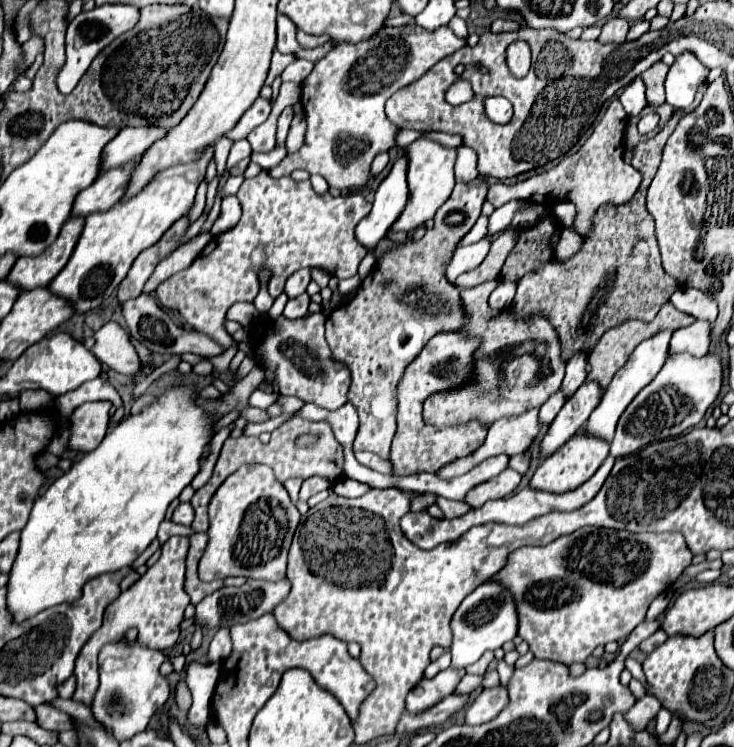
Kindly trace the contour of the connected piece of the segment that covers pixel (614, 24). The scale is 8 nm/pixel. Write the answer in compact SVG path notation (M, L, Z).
M609 18L601 26L601 34L599 34L597 42L601 42L601 44L611 44L611 42L621 44L621 42L625 42L625 36L627 36L629 28L631 26L629 26L627 20L623 20L623 18Z

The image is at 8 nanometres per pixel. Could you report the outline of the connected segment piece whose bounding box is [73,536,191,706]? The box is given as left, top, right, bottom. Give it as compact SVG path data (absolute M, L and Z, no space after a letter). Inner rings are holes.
M171 536L161 546L161 558L125 592L119 594L117 600L113 600L103 618L103 626L89 638L89 642L83 646L83 650L77 656L75 662L75 678L77 688L73 694L73 700L83 702L85 706L91 706L93 694L99 686L99 662L97 656L101 652L101 646L111 642L121 642L125 632L129 628L139 628L137 644L145 648L157 648L167 650L171 648L179 638L179 626L183 622L183 612L187 608L189 594L185 592L185 556L187 556L189 540L185 536Z

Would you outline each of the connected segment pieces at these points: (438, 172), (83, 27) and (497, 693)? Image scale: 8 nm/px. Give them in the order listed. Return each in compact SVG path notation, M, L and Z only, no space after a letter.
M419 138L421 142L411 142L405 148L405 156L409 158L407 168L407 182L409 182L409 200L401 216L393 222L393 232L411 232L425 224L425 220L435 216L435 210L451 196L451 190L455 186L453 176L453 164L455 164L455 148L443 148L437 142L429 142L425 138Z
M105 4L105 6L97 6L91 12L81 12L77 14L69 26L67 26L67 34L65 36L66 46L66 62L61 68L57 76L57 86L63 94L69 94L79 82L79 78L85 74L85 70L89 68L89 64L93 62L93 58L109 44L113 42L117 36L121 36L123 32L131 30L139 20L139 8L129 6L129 4Z
M497 686L491 690L483 688L481 694L465 708L465 724L479 726L491 722L507 704L509 704L509 694L505 686Z

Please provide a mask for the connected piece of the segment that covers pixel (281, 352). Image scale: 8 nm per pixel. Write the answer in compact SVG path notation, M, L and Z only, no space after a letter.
M315 312L315 314L307 314L303 318L285 318L283 314L277 320L269 320L269 322L255 322L253 328L263 328L265 332L261 332L261 336L255 336L255 360L265 368L271 370L275 374L275 380L265 380L267 386L271 388L273 384L279 386L281 394L291 394L301 398L303 402L313 402L325 410L337 410L347 402L347 388L349 388L349 370L345 364L335 362L331 358L331 350L327 346L325 340L325 314L323 312Z

